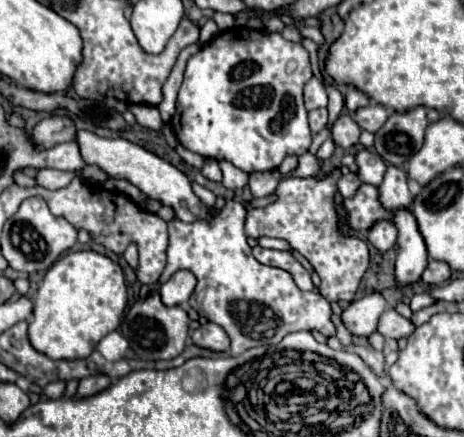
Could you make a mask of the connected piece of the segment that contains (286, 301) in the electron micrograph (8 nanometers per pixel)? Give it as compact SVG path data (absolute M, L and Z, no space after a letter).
M228 200L220 214L212 220L196 220L192 224L170 220L168 264L160 276L166 282L176 270L190 270L198 284L190 298L190 306L206 320L224 328L232 340L230 354L238 356L254 346L280 344L282 338L298 330L318 330L326 338L336 334L330 302L318 290L304 292L296 286L288 270L260 264L252 256L244 232L246 208L236 200Z

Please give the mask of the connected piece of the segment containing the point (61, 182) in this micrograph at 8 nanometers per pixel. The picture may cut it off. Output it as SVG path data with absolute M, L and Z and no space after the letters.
M44 168L44 170L38 170L38 172L36 172L36 182L38 182L38 186L42 186L42 188L56 190L56 188L64 188L64 186L72 180L72 176L74 176L74 174L70 174L70 172Z

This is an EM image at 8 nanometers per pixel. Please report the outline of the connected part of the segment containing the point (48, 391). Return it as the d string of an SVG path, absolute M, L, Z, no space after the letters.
M57 380L56 382L51 382L47 386L43 388L43 393L45 396L51 399L57 399L62 397L65 390L66 383L60 382Z

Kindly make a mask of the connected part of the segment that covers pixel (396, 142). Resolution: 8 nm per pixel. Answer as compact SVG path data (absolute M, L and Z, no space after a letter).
M418 106L404 114L392 112L386 124L376 132L376 152L394 166L404 166L424 144L428 126L426 108Z

